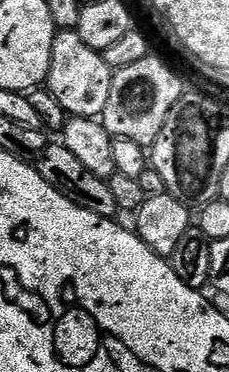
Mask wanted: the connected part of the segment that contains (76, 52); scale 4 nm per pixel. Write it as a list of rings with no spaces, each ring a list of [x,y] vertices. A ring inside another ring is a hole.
[[[65,30],[57,33],[54,40],[46,89],[71,117],[99,119],[110,100],[113,73],[101,51],[90,48],[76,30]]]

